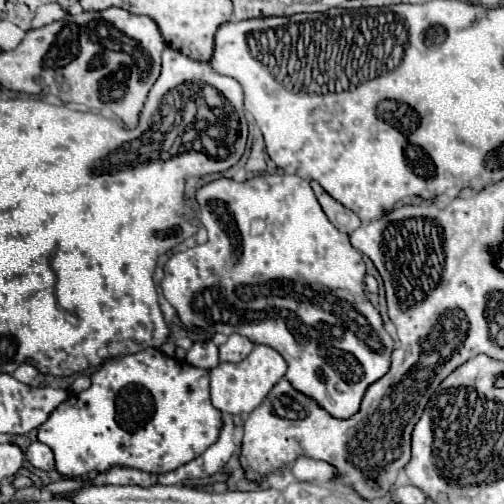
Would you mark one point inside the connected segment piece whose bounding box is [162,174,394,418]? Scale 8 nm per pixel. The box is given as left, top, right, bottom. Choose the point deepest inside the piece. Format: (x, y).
(279, 245)

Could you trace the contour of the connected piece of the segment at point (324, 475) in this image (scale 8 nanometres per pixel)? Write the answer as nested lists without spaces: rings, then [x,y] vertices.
[[[298,456],[290,464],[290,472],[296,476],[296,480],[308,480],[308,482],[318,482],[318,484],[332,482],[338,474],[332,464],[314,460],[310,456]]]

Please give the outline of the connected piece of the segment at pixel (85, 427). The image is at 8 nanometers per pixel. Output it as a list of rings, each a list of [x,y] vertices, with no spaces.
[[[146,348],[102,362],[88,390],[70,394],[38,428],[38,442],[54,452],[56,472],[74,478],[114,466],[164,474],[204,454],[220,434],[222,414],[210,402],[208,372]]]

